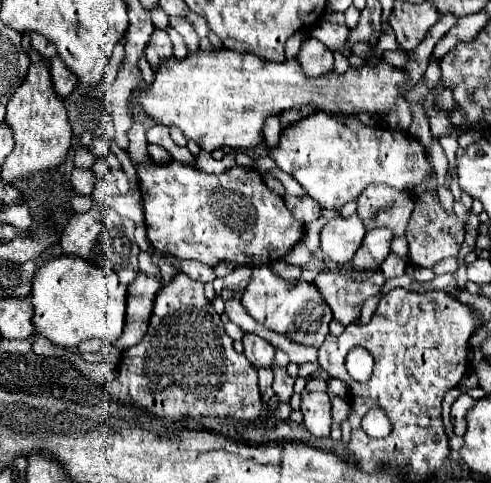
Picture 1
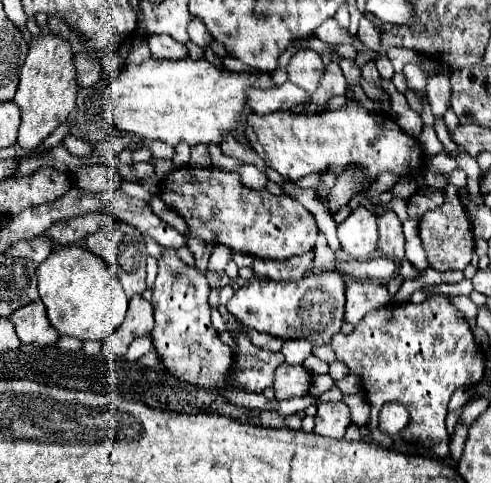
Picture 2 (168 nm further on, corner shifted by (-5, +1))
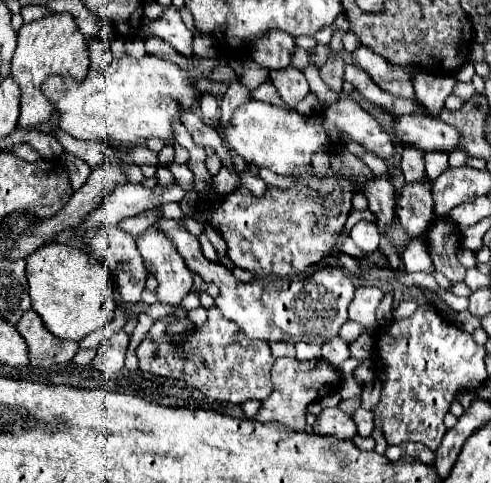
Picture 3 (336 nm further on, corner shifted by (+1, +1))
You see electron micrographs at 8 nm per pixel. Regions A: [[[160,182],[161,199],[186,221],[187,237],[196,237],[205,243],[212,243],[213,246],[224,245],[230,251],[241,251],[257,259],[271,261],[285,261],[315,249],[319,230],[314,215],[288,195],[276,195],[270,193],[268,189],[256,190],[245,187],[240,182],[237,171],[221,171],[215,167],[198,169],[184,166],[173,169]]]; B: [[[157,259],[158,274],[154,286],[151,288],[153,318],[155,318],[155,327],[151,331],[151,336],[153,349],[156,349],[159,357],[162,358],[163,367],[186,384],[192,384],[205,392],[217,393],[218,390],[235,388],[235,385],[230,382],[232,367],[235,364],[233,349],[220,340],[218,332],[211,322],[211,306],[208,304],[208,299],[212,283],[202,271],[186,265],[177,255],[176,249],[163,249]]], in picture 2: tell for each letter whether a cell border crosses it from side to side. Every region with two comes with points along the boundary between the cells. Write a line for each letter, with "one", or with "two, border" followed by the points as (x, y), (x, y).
A: one
B: one

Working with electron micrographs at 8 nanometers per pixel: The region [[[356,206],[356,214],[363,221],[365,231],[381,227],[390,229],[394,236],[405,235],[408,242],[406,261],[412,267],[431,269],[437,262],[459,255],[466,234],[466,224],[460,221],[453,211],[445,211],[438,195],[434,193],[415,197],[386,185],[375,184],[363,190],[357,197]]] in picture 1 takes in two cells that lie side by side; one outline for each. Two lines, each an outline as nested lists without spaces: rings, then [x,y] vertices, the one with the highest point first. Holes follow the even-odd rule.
[[[370,185],[357,197],[356,214],[363,221],[365,231],[381,227],[390,229],[394,236],[403,236],[415,198],[386,185]]]
[[[434,193],[419,195],[415,198],[414,209],[405,229],[405,239],[408,242],[406,261],[412,267],[434,268],[437,262],[459,255],[465,234],[466,224],[460,221],[453,211],[450,213],[445,211],[441,201],[438,200],[438,195]]]

